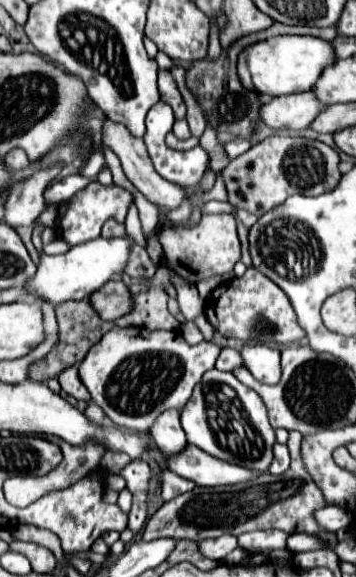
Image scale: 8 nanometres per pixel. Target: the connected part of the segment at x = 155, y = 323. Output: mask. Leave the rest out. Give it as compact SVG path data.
M160 265L156 275L154 275L154 283L152 283L150 291L134 295L132 313L116 319L116 323L118 325L138 325L138 327L146 327L146 329L172 329L172 331L178 331L180 323L170 315L170 311L166 307L168 295L162 291L162 285L166 281L170 281L168 271L166 271L164 265Z

